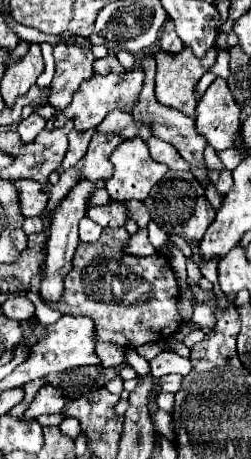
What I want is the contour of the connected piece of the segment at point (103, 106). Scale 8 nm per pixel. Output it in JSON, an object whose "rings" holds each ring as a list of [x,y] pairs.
{"rings":[[[141,69],[125,71],[123,75],[113,75],[113,73],[111,75],[93,75],[91,79],[83,81],[81,89],[73,95],[67,109],[63,109],[63,115],[75,123],[75,131],[79,131],[79,133],[97,129],[109,111],[113,111],[113,109],[131,111],[141,93],[141,87],[143,87],[143,71]]]}

